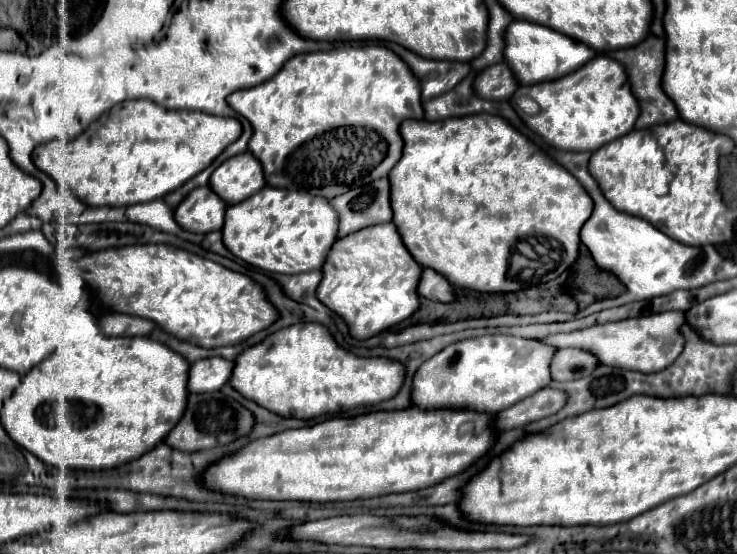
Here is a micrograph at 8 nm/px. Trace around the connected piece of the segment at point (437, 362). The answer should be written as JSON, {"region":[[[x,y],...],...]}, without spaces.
{"region":[[[484,335],[452,343],[416,371],[412,405],[500,413],[552,383],[550,365],[556,351],[540,339],[512,335]]]}

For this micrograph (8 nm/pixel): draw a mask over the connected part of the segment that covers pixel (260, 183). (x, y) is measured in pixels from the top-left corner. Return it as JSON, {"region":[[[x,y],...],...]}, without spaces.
{"region":[[[240,153],[226,159],[210,177],[210,187],[228,205],[236,205],[266,185],[262,165],[252,153]]]}

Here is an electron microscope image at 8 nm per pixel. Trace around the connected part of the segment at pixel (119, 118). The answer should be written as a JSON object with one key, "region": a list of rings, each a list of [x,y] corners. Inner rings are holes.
{"region":[[[148,99],[124,101],[104,113],[104,117],[96,123],[100,129],[98,133],[86,133],[72,141],[54,139],[50,143],[38,145],[32,155],[40,171],[56,179],[58,185],[66,183],[82,203],[92,207],[124,207],[160,199],[184,185],[196,173],[204,171],[242,133],[242,125],[234,117],[216,117],[200,111],[172,111]]]}

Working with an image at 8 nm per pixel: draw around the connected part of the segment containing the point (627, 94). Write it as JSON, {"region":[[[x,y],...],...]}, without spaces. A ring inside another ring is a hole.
{"region":[[[596,55],[576,73],[556,81],[520,87],[512,95],[510,103],[534,133],[538,133],[548,145],[564,151],[596,151],[602,145],[630,133],[640,115],[640,105],[636,97],[632,97],[632,87],[628,85],[628,73],[624,73],[624,65],[620,65],[616,59],[610,59],[608,55]],[[522,95],[532,97],[538,103],[529,108],[539,109],[539,113],[533,111],[532,115],[526,115],[518,107],[518,99]]]}

